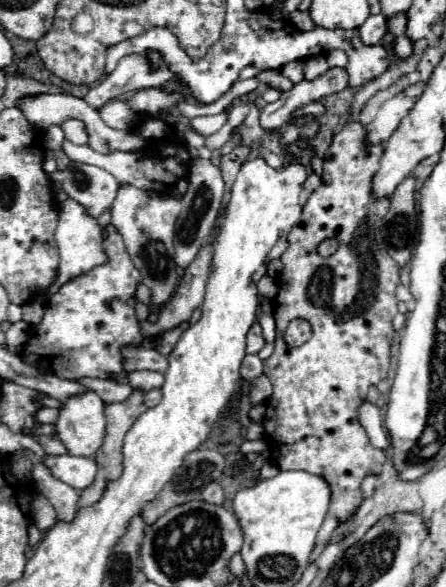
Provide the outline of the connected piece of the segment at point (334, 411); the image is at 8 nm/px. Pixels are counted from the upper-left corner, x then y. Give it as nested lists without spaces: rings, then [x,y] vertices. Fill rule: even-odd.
[[[357,117],[347,121],[347,125],[333,135],[331,145],[323,157],[323,175],[321,185],[311,193],[307,203],[303,205],[303,213],[299,223],[291,229],[287,237],[287,249],[283,253],[281,263],[283,269],[279,273],[277,285],[279,293],[275,297],[275,323],[277,323],[277,339],[275,351],[269,359],[263,361],[263,375],[271,379],[273,393],[267,401],[267,415],[263,419],[265,435],[269,447],[279,453],[275,465],[283,471],[287,469],[301,469],[313,475],[319,475],[327,481],[331,489],[331,505],[327,517],[317,533],[315,549],[309,557],[313,563],[321,551],[327,547],[333,531],[339,523],[347,521],[355,509],[363,503],[361,495],[361,481],[365,475],[373,473],[377,465],[387,461],[385,451],[375,449],[369,443],[365,429],[357,419],[357,409],[365,401],[359,389],[369,389],[373,383],[387,379],[389,363],[391,363],[391,341],[393,341],[393,327],[391,319],[397,313],[397,299],[395,289],[399,285],[399,267],[389,257],[385,245],[379,241],[381,221],[391,205],[389,197],[375,197],[371,189],[371,181],[379,169],[379,159],[383,155],[383,143],[369,143],[365,127]],[[323,239],[337,239],[339,249],[331,257],[321,257],[317,253],[317,245]],[[293,319],[307,319],[313,327],[313,337],[301,347],[287,347],[283,341],[283,331]]]

